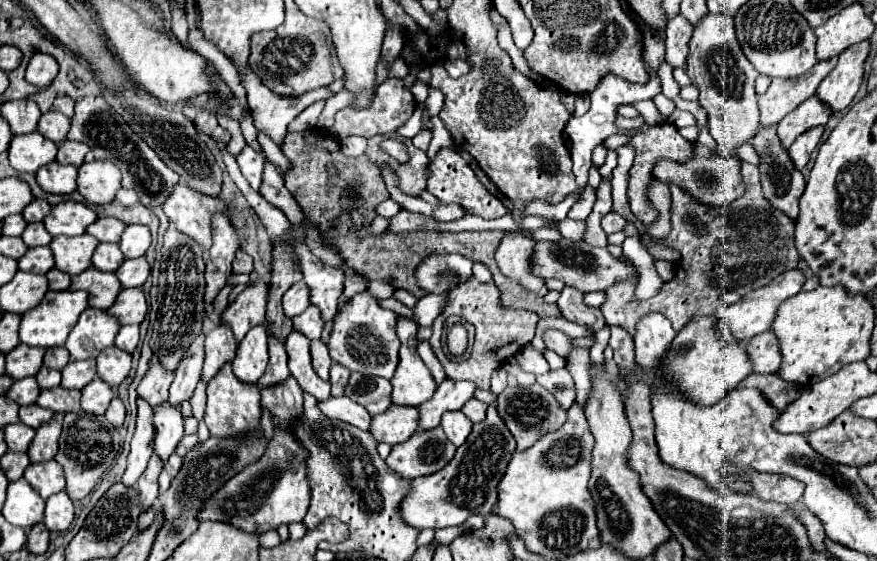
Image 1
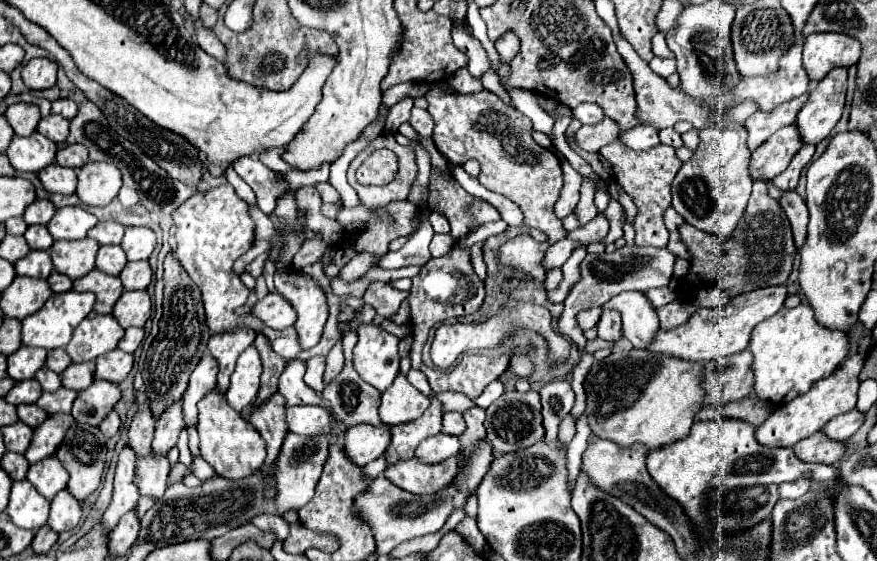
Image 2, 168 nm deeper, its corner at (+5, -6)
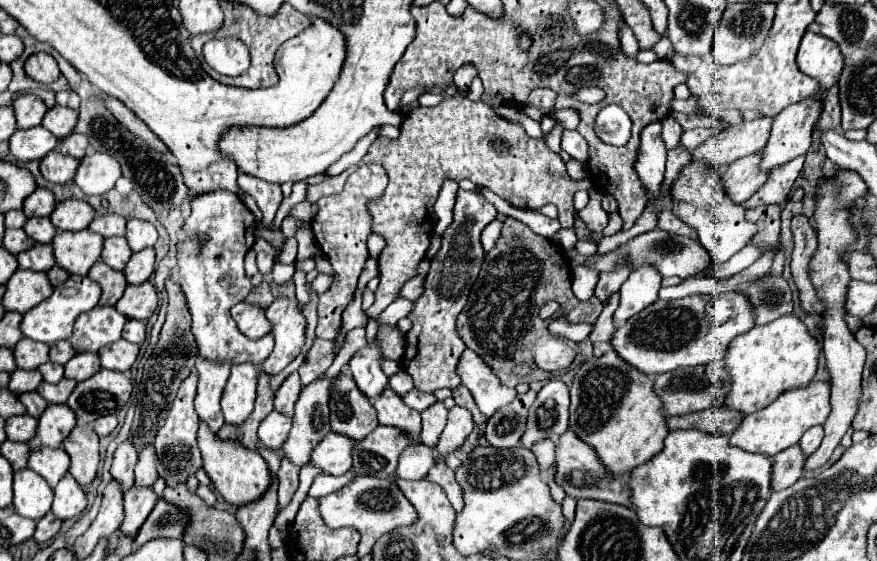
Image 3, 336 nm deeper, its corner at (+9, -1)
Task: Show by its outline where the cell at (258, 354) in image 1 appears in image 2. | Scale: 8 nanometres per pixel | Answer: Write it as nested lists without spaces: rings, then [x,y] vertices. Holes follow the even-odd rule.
[[[249,345],[237,359],[237,367],[231,375],[231,385],[227,389],[227,401],[233,409],[243,411],[259,391],[261,361],[255,345]]]

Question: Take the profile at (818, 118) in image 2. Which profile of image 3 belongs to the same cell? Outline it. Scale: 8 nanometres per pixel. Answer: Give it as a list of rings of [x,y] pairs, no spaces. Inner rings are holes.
[[[797,102],[777,114],[773,118],[771,136],[763,150],[759,170],[771,172],[773,168],[807,154],[811,146],[811,132],[821,112],[821,102]]]

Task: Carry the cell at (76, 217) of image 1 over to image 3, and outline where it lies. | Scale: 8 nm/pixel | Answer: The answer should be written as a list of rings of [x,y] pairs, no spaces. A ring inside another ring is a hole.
[[[63,200],[51,214],[51,222],[57,230],[85,230],[93,218],[95,208],[85,200]]]

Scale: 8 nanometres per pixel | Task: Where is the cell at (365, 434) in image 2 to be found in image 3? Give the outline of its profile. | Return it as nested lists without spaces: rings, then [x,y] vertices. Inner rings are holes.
[[[329,432],[311,452],[309,464],[317,466],[323,474],[341,476],[347,474],[351,468],[351,450],[355,442],[349,438],[341,438],[341,434]]]

